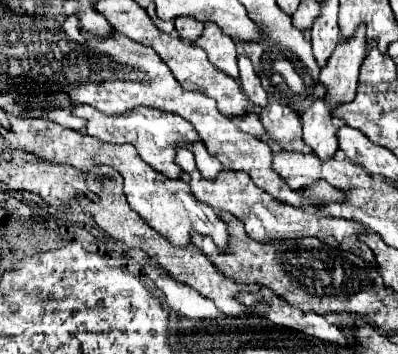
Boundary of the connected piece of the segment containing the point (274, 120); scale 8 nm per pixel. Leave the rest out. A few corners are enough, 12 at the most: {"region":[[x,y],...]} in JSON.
{"region":[[274,98],[260,112],[266,134],[282,150],[312,152],[300,114]]}

